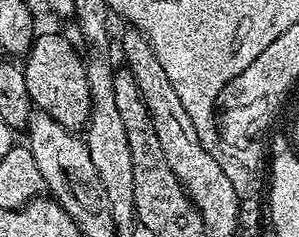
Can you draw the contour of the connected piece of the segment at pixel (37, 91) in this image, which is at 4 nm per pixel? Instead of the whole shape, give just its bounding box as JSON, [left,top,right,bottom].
[23,32,92,131]

